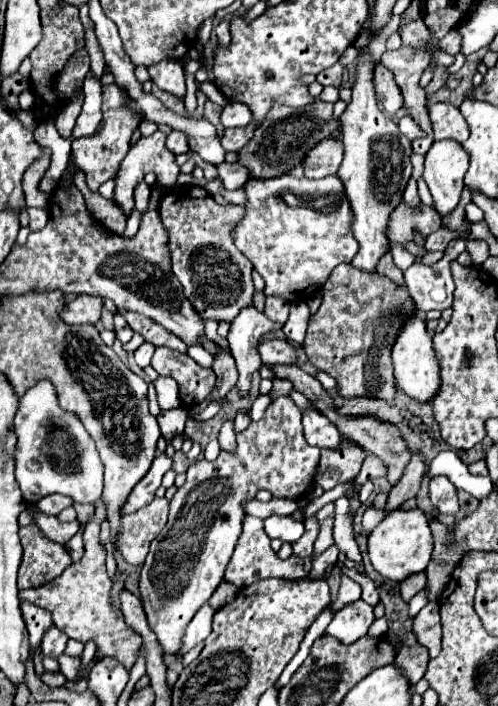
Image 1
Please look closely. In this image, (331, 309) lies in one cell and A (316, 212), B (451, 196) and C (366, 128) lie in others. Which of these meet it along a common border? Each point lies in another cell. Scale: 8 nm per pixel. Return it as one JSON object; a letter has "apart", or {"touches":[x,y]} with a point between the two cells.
{"A":{"touches":[332,271]},"B":"apart","C":{"touches":[360,269]}}

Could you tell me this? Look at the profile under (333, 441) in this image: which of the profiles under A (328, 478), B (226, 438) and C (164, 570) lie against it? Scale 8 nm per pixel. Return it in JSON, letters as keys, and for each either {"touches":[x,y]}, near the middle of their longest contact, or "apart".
{"A":{"touches":[333,448]},"B":"apart","C":{"touches":[304,435]}}

